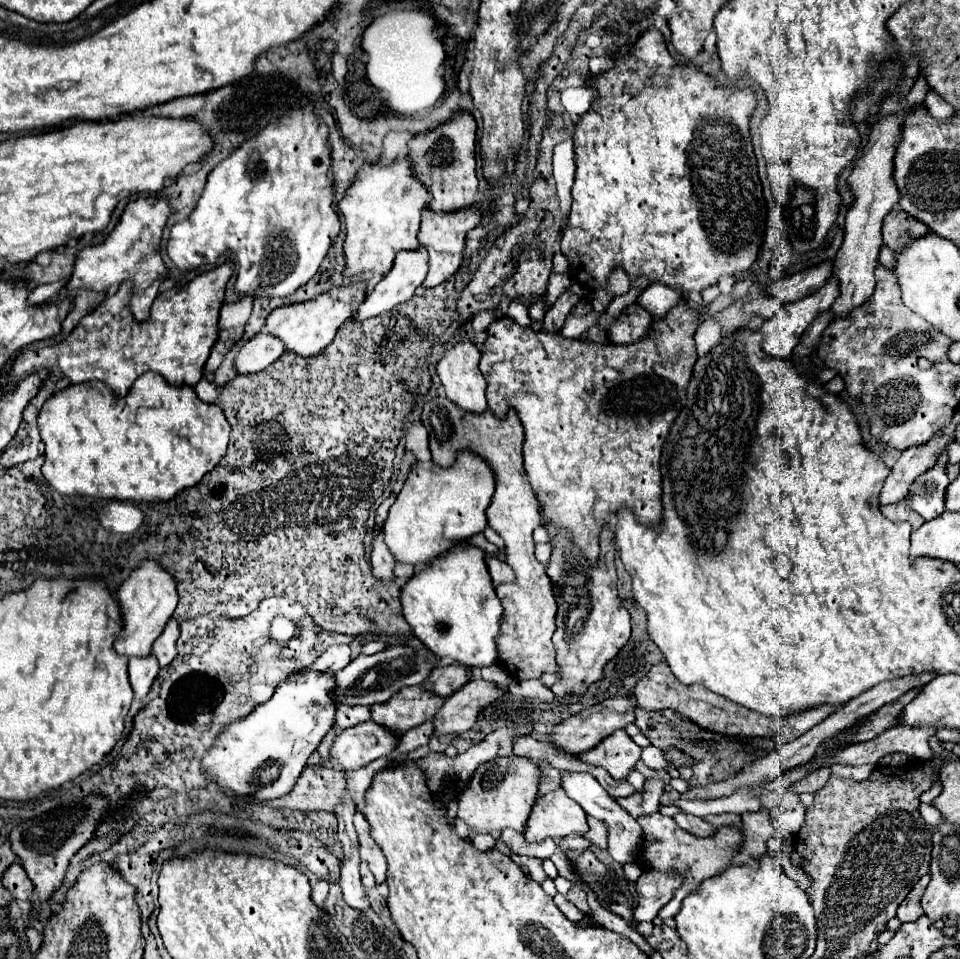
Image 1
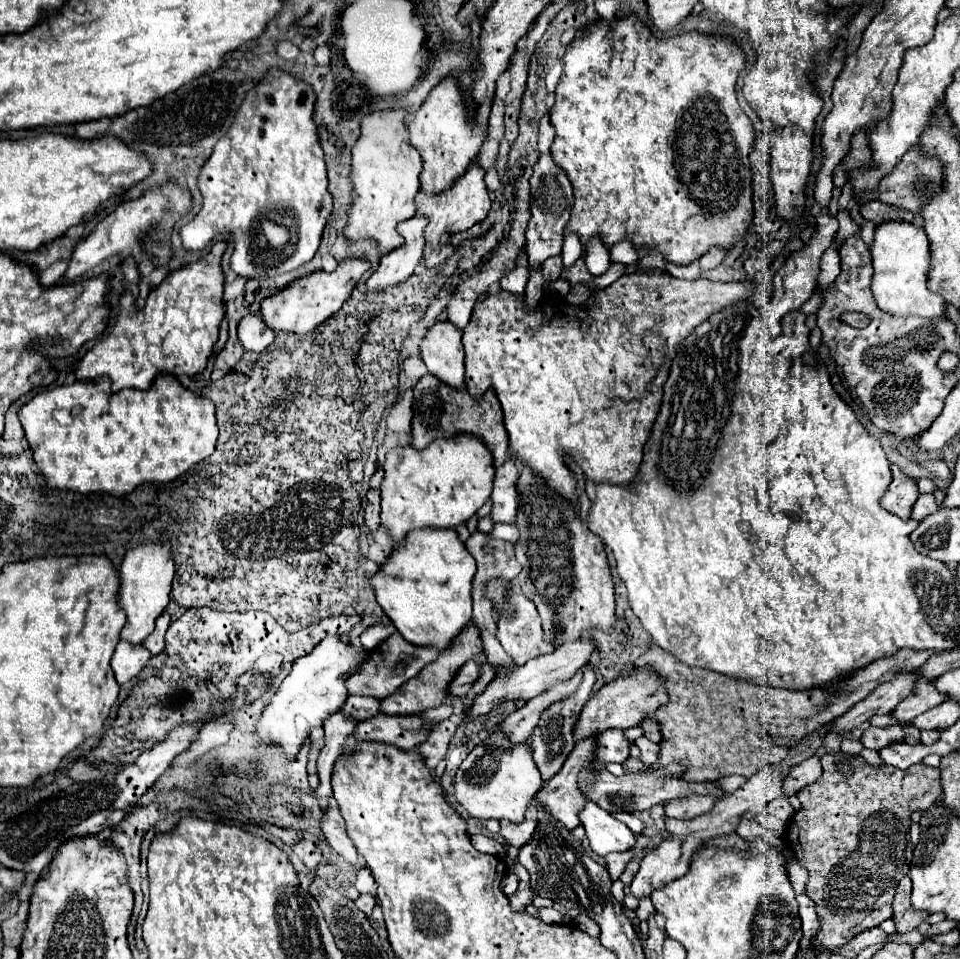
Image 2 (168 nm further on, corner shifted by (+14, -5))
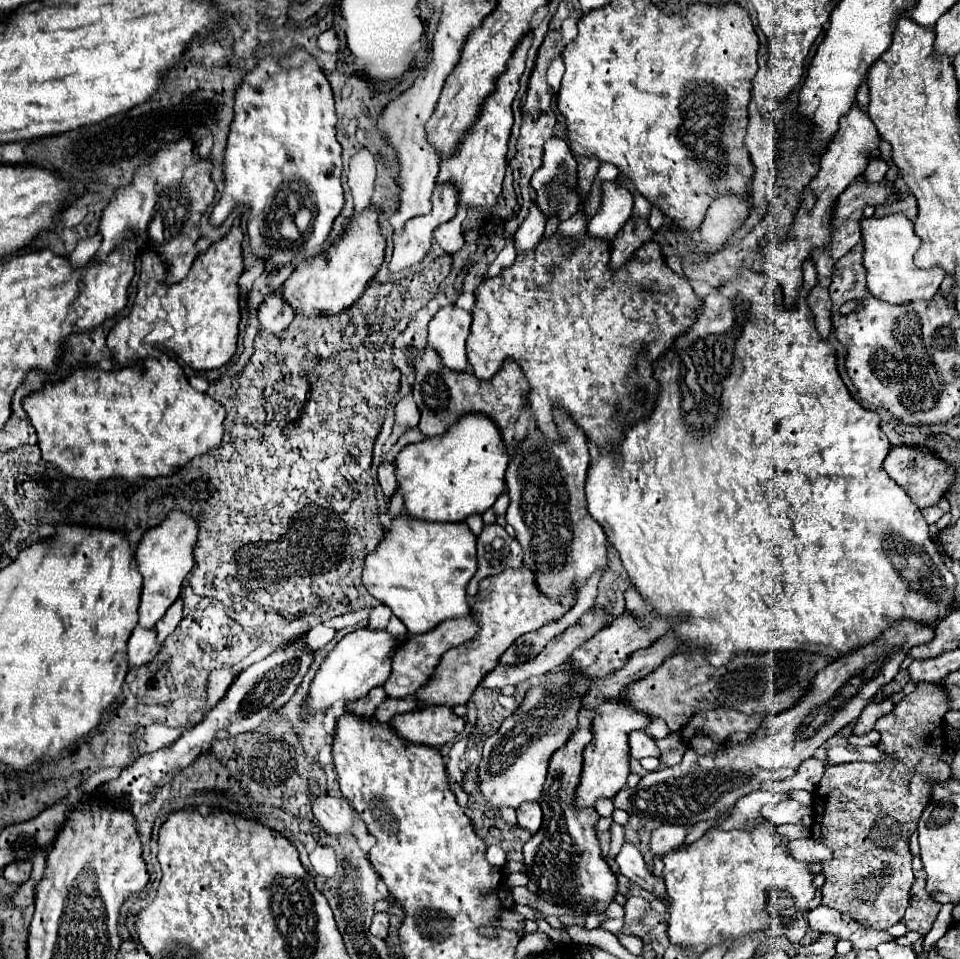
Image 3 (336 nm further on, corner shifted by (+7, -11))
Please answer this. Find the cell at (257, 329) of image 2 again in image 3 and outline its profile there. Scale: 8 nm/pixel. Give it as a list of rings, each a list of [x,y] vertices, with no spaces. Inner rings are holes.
[[[269,293],[265,301],[259,305],[259,321],[261,329],[271,333],[281,333],[293,321],[295,311],[285,303],[281,293]]]

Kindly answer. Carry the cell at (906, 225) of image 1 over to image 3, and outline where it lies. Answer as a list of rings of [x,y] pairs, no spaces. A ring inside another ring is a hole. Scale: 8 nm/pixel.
[[[901,193],[901,197],[897,201],[883,203],[875,209],[875,217],[885,217],[885,215],[891,215],[891,213],[903,213],[907,219],[915,221],[915,217],[917,217],[915,197],[909,195],[909,193]]]

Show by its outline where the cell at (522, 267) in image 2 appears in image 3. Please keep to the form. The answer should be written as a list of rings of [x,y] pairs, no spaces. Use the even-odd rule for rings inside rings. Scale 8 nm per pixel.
[[[533,203],[529,209],[529,215],[525,217],[525,221],[515,233],[515,249],[531,251],[543,237],[543,229],[545,229],[545,215],[541,215],[539,207]]]

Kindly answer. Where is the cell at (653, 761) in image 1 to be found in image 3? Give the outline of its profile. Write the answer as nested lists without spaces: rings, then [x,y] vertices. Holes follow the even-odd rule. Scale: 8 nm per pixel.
[[[679,731],[677,733],[669,733],[665,739],[659,739],[657,745],[661,749],[661,757],[659,759],[661,759],[663,765],[675,765],[675,763],[679,763],[683,753],[687,751],[687,743],[683,741]]]

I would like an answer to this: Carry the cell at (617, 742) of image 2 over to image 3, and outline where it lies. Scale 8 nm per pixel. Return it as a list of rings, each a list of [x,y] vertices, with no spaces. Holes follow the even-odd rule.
[[[633,731],[629,735],[629,745],[631,745],[631,757],[643,759],[643,757],[659,757],[659,747],[651,735],[645,731]]]

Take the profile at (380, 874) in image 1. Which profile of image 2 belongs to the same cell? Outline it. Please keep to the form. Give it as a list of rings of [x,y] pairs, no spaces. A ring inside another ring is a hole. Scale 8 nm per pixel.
[[[332,801],[328,811],[324,813],[322,817],[322,831],[326,835],[326,841],[330,843],[330,847],[342,855],[350,865],[358,865],[358,851],[356,847],[352,845],[348,833],[346,833],[346,825],[344,825],[344,819],[338,811],[338,805]]]

